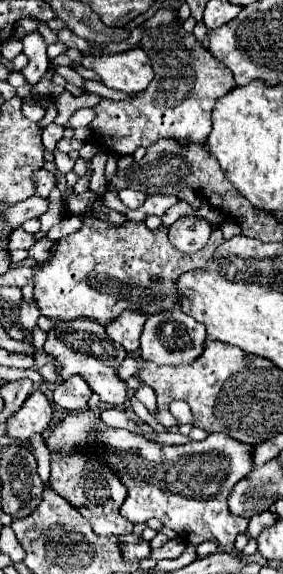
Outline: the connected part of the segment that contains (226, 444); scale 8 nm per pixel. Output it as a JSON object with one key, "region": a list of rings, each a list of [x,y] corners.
{"region":[[[93,411],[69,413],[51,433],[49,451],[61,451],[69,455],[71,451],[85,447],[85,441],[97,439],[97,445],[105,463],[119,471],[123,485],[129,495],[121,507],[121,515],[131,523],[145,523],[157,517],[165,527],[173,529],[179,537],[189,539],[189,545],[199,545],[203,541],[215,539],[219,551],[233,551],[237,535],[247,531],[249,519],[237,517],[227,507],[227,495],[233,491],[235,483],[241,481],[253,469],[253,447],[235,443],[229,435],[209,433],[203,441],[193,441],[185,445],[161,447],[151,443],[127,429],[115,429],[101,421]]]}

